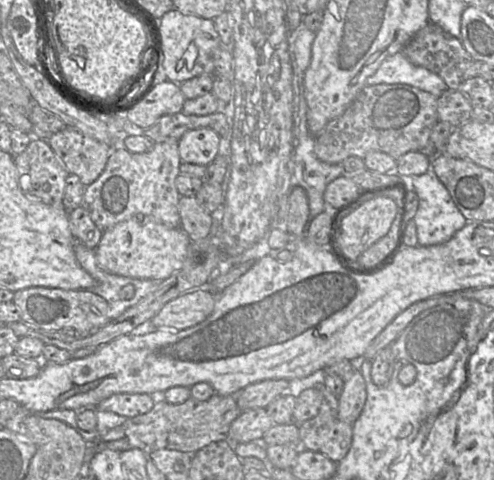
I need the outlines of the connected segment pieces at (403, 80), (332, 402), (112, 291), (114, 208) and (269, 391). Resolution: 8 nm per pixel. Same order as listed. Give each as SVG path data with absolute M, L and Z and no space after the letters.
M402 52L383 60L376 72L366 80L366 86L377 84L407 84L436 97L447 89L437 74L412 64Z
M323 383L315 388L321 392L322 403L317 416L299 424L302 446L338 463L350 450L353 425L340 417L338 396L333 395Z
M75 241L74 250L81 267L97 281L90 291L107 302L110 320L118 318L157 287L158 282L153 280L129 278L105 271L97 262L95 250L80 242Z
M155 142L152 149L143 153L133 153L121 144L116 144L101 175L93 183L85 186L82 206L102 231L131 217L149 217L169 227L181 227L180 194L175 185L175 180L180 174L180 164L178 142Z
M286 379L264 380L253 383L236 395L241 410L266 408L276 397L280 396L290 385Z

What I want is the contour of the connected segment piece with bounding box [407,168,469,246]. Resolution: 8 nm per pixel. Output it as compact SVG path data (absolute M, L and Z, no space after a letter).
M431 168L426 173L407 180L409 180L408 187L413 189L419 198L419 206L413 219L417 229L418 245L434 246L445 243L469 223L455 206L448 190Z

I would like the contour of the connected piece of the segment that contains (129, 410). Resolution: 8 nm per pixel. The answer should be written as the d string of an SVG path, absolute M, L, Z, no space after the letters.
M114 394L101 401L95 410L133 418L149 412L154 405L154 399L149 394Z

